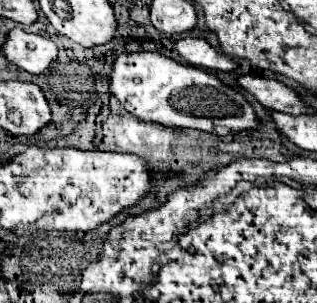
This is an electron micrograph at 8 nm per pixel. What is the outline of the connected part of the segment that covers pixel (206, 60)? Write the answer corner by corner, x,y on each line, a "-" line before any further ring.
183,38
175,44
177,52
193,66
207,68
207,70
237,70
239,62
229,58
227,54
217,52
207,40
203,38

